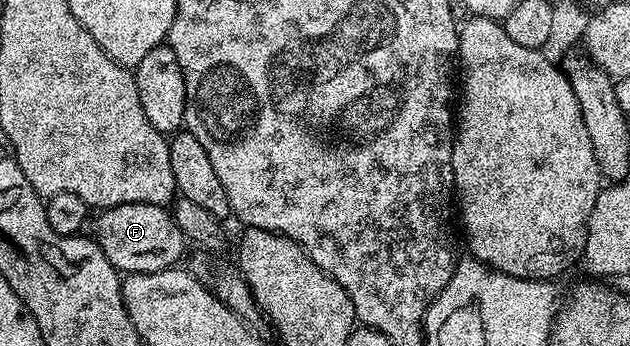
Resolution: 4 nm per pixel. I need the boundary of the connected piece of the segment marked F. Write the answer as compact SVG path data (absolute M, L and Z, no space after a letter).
M126 203L98 212L93 238L115 270L127 275L157 273L174 268L183 255L185 236L175 223L175 216L166 206L148 203Z

